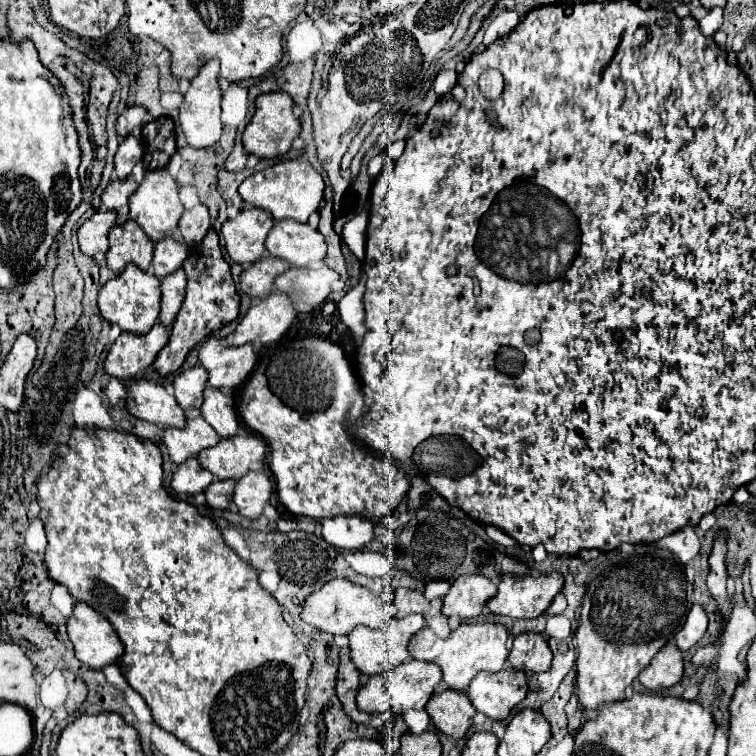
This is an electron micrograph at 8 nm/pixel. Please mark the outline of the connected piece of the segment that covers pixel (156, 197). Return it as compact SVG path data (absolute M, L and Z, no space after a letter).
M166 168L148 170L142 184L130 198L130 218L140 224L140 228L148 234L152 242L158 242L160 238L168 236L178 226L182 212L184 212L184 204L178 198L178 184L168 174L168 170Z

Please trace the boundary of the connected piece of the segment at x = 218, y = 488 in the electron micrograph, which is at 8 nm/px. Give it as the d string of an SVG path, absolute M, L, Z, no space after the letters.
M216 480L216 482L212 482L204 490L204 496L206 496L208 506L226 510L228 504L230 504L230 500L232 500L232 494L234 494L234 484L236 482L232 482L232 480Z

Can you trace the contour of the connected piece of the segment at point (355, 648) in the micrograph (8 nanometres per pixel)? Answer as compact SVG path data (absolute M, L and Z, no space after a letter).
M410 614L406 618L392 618L376 630L356 626L356 630L352 630L348 634L350 654L352 654L352 660L356 662L356 668L362 670L362 674L374 676L374 674L380 674L380 672L386 672L386 670L400 666L402 662L408 660L408 642L414 636L414 632L418 632L420 628L424 628L422 614Z

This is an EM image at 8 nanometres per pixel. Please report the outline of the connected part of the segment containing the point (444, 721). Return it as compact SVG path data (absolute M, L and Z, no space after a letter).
M448 688L448 690L438 690L432 694L430 702L426 704L426 712L430 714L434 726L442 734L458 740L472 726L476 708L472 706L466 694Z

